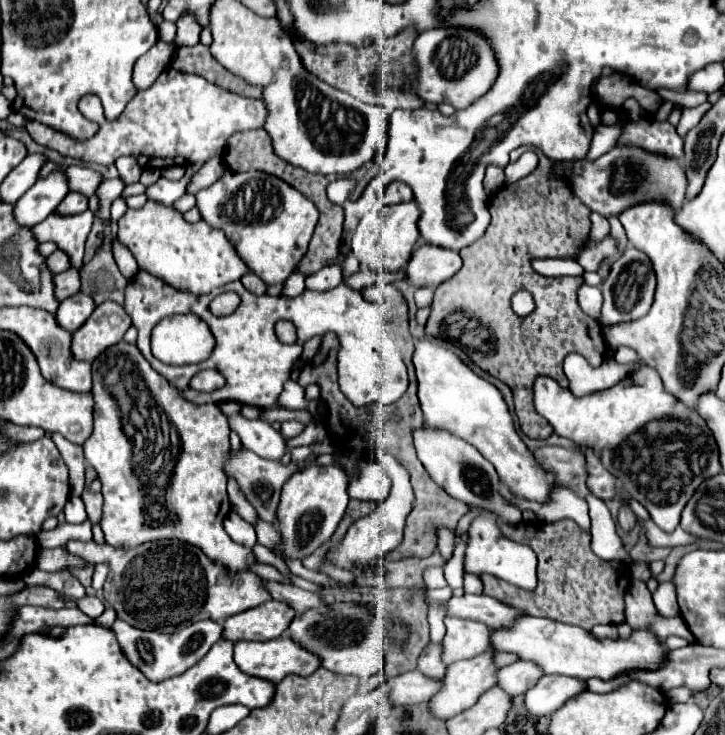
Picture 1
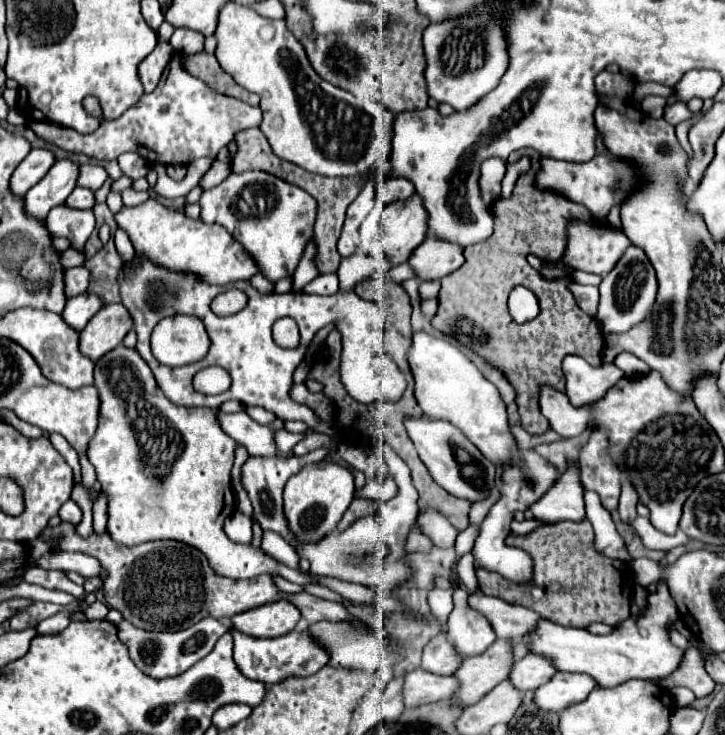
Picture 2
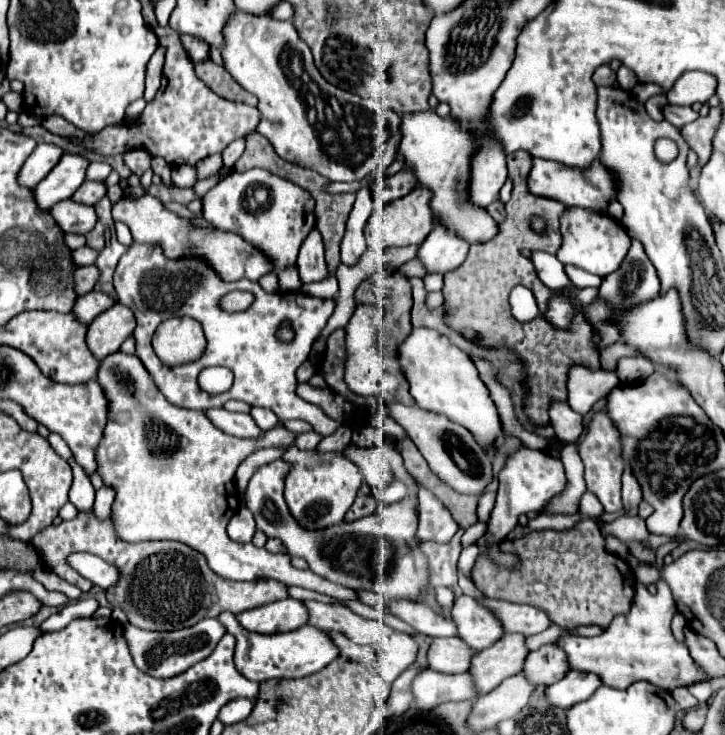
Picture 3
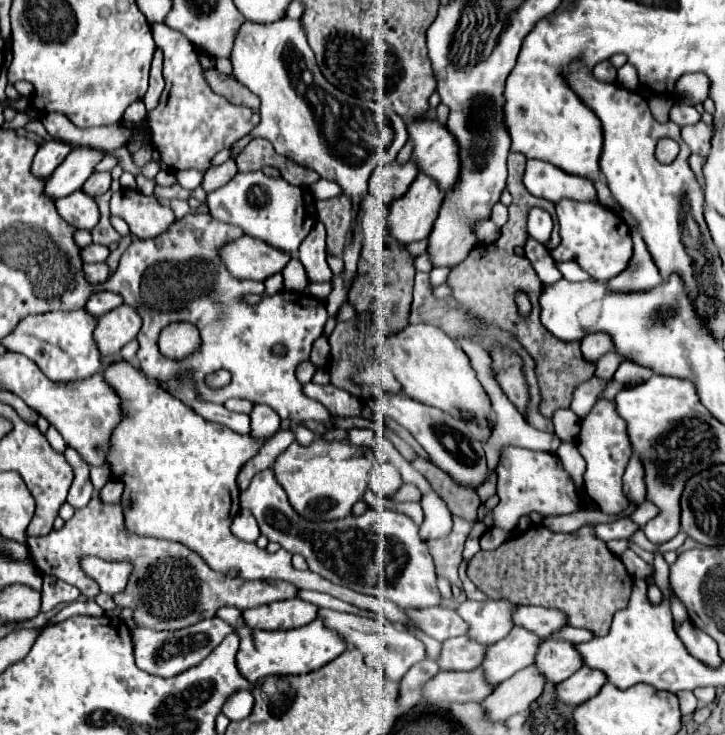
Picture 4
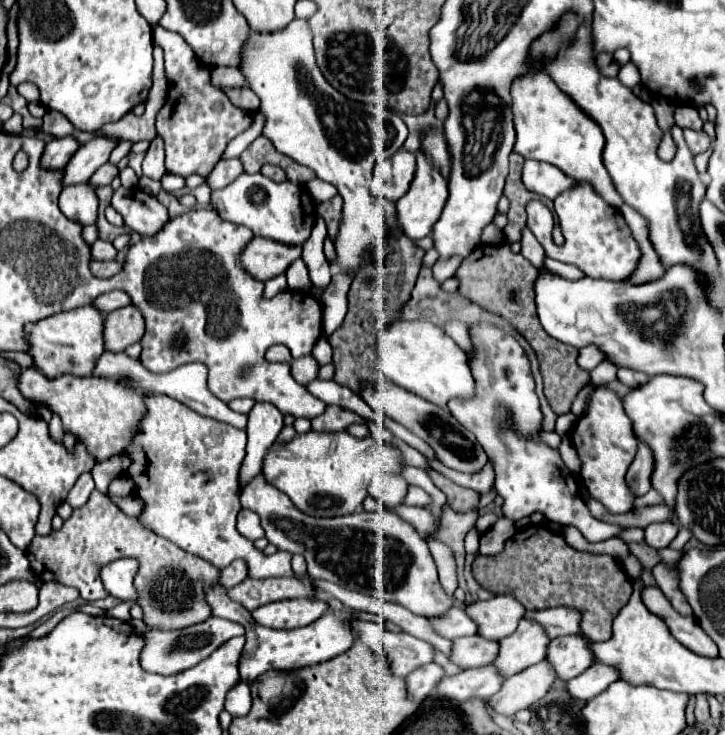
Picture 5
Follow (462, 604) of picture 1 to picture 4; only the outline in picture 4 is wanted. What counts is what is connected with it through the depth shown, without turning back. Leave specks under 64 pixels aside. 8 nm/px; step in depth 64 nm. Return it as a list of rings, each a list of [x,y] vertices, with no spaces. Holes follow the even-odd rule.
[[[518,606],[512,612],[514,626],[526,628],[530,632],[536,632],[536,636],[544,638],[552,634],[554,630],[562,628],[566,624],[566,616],[554,608],[542,608],[542,606]]]

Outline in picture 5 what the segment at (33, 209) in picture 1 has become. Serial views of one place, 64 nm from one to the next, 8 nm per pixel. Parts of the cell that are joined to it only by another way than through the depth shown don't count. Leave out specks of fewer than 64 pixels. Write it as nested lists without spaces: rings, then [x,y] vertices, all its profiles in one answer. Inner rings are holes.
[[[94,138],[88,144],[82,144],[76,154],[68,160],[68,164],[62,168],[62,188],[84,184],[90,180],[90,176],[106,164],[112,148],[116,142],[108,138]]]

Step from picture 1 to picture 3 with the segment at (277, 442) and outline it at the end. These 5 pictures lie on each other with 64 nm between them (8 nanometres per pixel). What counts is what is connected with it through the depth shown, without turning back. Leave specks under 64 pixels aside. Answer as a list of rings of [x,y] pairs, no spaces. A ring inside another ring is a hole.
[[[210,408],[206,410],[206,416],[214,422],[214,426],[218,426],[222,432],[238,436],[238,438],[260,438],[264,434],[264,430],[258,428],[258,424],[254,424],[250,414],[238,414],[238,412],[228,412],[224,408]]]

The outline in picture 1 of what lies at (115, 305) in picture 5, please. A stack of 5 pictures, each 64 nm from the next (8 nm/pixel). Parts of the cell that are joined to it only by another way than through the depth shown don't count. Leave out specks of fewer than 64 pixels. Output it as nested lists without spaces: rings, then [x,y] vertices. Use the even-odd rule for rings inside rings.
[[[78,292],[60,302],[54,318],[58,320],[58,326],[66,328],[68,332],[76,332],[76,328],[80,328],[88,320],[88,316],[94,312],[94,308],[96,308],[94,300],[82,292]]]

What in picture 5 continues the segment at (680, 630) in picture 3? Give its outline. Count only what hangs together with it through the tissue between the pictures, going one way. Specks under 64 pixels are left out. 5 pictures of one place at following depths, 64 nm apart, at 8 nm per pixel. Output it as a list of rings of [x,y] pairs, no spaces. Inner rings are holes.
[[[629,554],[623,561],[623,567],[625,572],[632,579],[637,579],[641,576],[642,566],[636,557]],[[656,564],[652,569],[654,578],[660,586],[660,590],[666,594],[666,598],[670,600],[672,608],[676,612],[680,612],[682,616],[684,614],[692,614],[692,608],[688,606],[686,598],[682,596],[680,588],[678,588],[678,580],[676,580],[676,570],[670,566],[670,564]]]

